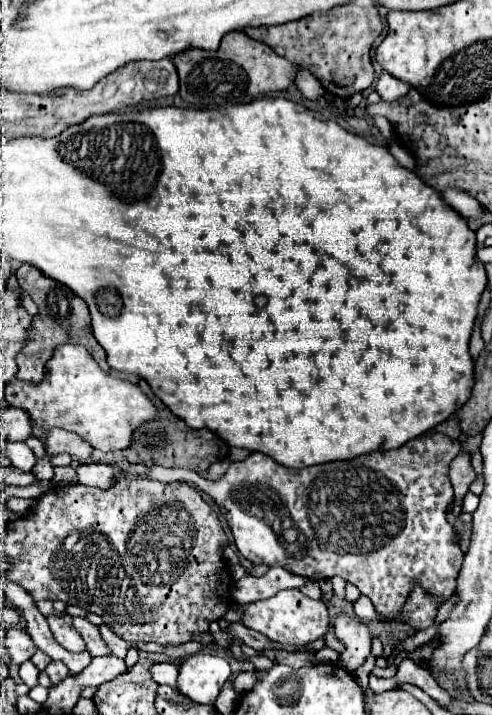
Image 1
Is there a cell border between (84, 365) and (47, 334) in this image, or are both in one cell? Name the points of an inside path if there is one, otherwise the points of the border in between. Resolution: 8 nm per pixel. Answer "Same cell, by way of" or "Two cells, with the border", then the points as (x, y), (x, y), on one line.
Two cells, with the border (16, 376), (22, 381), (38, 384), (45, 377), (47, 362), (53, 355), (56, 347), (66, 343), (84, 346), (103, 369), (103, 372), (111, 373)

